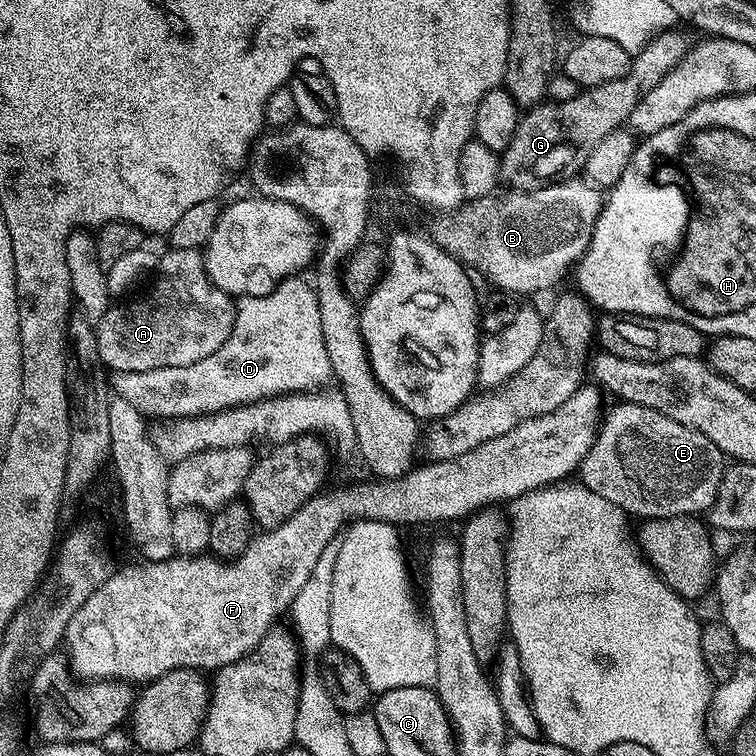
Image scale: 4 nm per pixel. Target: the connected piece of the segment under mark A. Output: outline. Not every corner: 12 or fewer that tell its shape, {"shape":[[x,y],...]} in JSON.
{"shape":[[169,247],[141,300],[95,325],[112,372],[190,366],[237,301],[199,248]]}

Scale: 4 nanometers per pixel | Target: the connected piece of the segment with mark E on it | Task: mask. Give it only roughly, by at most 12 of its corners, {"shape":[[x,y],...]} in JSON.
{"shape":[[616,402],[578,476],[633,517],[707,513],[726,457]]}

